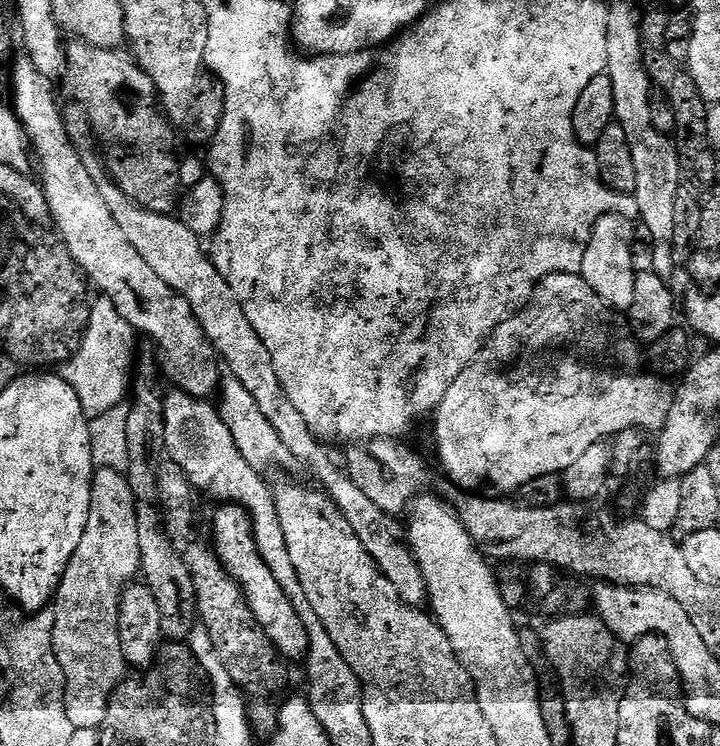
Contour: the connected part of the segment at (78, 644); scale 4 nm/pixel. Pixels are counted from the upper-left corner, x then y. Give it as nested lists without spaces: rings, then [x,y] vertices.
[[[97,467],[92,473],[88,529],[82,534],[82,542],[56,587],[54,603],[51,605],[54,614],[54,653],[65,672],[65,706],[76,729],[99,729],[103,725],[112,691],[126,675],[122,642],[118,638],[118,610],[125,588],[137,579],[139,571],[138,518],[128,477],[118,469]]]

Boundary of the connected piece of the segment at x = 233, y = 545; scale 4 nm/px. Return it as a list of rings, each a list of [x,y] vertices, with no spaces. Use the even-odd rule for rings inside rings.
[[[225,503],[212,516],[212,540],[216,550],[216,557],[224,563],[230,575],[240,583],[244,589],[244,597],[254,614],[254,618],[264,627],[265,634],[272,639],[272,645],[281,657],[289,661],[303,661],[308,655],[308,631],[302,626],[302,618],[298,618],[298,610],[286,598],[286,590],[278,586],[270,566],[260,557],[256,539],[252,533],[252,519],[248,511],[239,504]]]

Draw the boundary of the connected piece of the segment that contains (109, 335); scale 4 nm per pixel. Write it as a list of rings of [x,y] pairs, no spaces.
[[[114,302],[97,304],[95,315],[92,316],[92,329],[83,331],[80,348],[62,366],[64,380],[70,390],[78,394],[78,402],[82,402],[85,416],[91,418],[102,415],[126,400],[138,355],[136,339],[137,333],[126,322],[126,318],[118,314]]]

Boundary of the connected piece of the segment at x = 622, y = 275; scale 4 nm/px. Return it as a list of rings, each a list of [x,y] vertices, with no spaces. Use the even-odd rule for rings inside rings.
[[[609,212],[598,218],[592,228],[592,236],[588,239],[588,249],[582,258],[579,275],[606,302],[617,312],[624,314],[634,302],[634,282],[638,275],[632,265],[632,241],[636,238],[633,221],[629,217],[620,215],[619,212]]]

